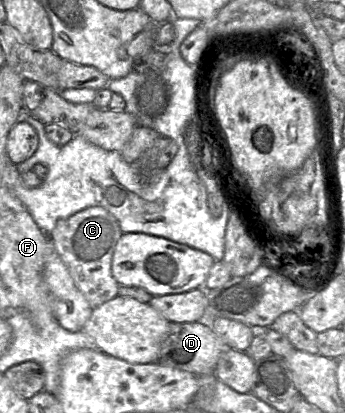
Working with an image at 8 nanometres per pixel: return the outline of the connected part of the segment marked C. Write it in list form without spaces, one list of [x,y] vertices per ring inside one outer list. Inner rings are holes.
[[[88,207],[58,220],[49,234],[52,247],[67,267],[76,287],[93,308],[118,295],[119,283],[112,275],[112,257],[122,234],[116,218],[102,207]]]

